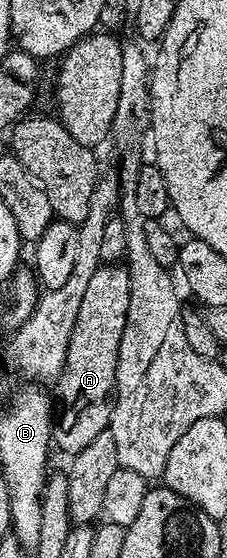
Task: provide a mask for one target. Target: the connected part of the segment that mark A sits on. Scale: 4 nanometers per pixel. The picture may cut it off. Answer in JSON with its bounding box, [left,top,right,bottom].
[52,263,132,458]

